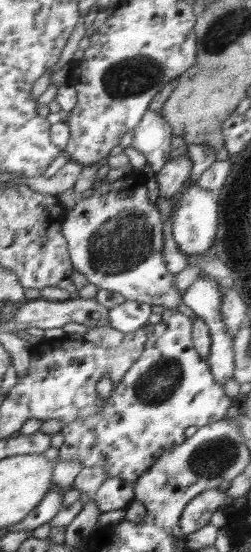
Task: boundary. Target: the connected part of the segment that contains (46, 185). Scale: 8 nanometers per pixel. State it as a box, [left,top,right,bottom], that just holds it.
[24,159,85,196]

